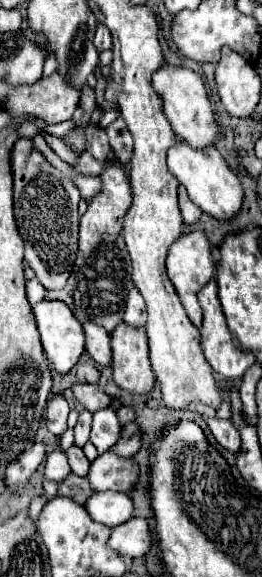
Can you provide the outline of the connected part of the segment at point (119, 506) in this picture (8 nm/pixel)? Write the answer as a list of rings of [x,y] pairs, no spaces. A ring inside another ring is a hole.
[[[95,492],[85,504],[91,518],[105,526],[119,526],[133,514],[133,502],[125,492]]]

